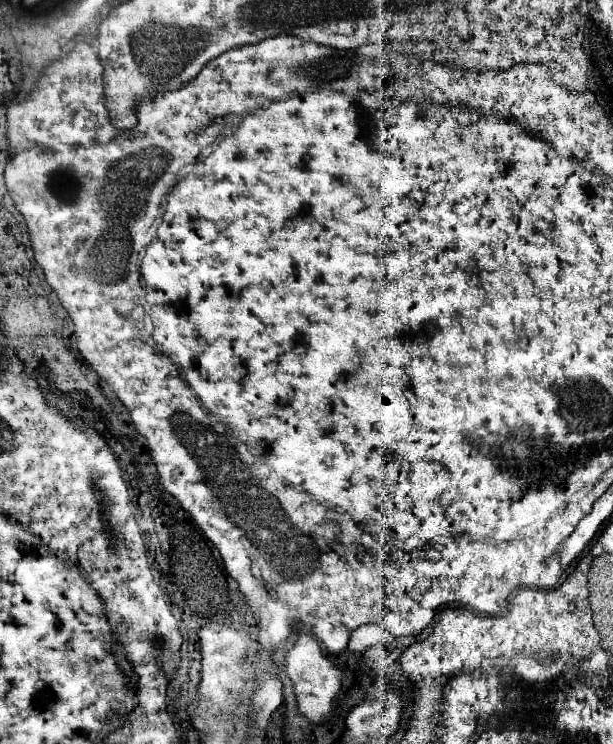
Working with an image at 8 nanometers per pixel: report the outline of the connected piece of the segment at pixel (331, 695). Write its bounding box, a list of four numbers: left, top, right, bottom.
[285,631,343,723]

